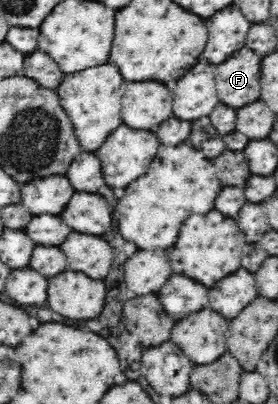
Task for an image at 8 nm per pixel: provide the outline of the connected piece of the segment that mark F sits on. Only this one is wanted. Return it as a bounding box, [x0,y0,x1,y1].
[216,48,260,108]

